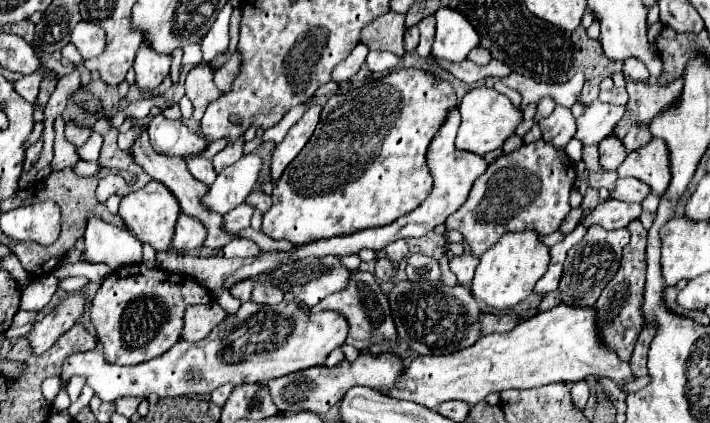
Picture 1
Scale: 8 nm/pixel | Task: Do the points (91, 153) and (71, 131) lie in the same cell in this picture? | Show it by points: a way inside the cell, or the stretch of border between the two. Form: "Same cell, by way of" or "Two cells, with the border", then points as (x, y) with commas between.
Two cells, with the border (76, 147), (80, 147), (80, 145), (83, 145), (91, 137), (91, 134), (94, 131)

